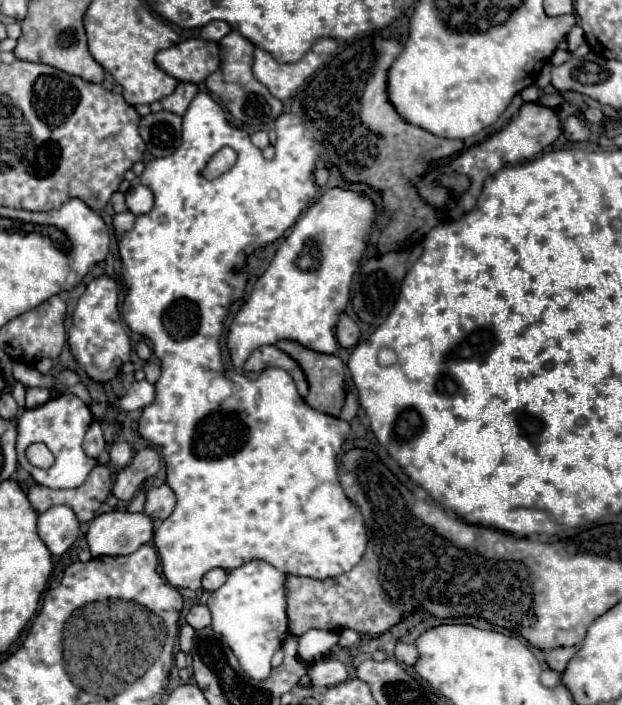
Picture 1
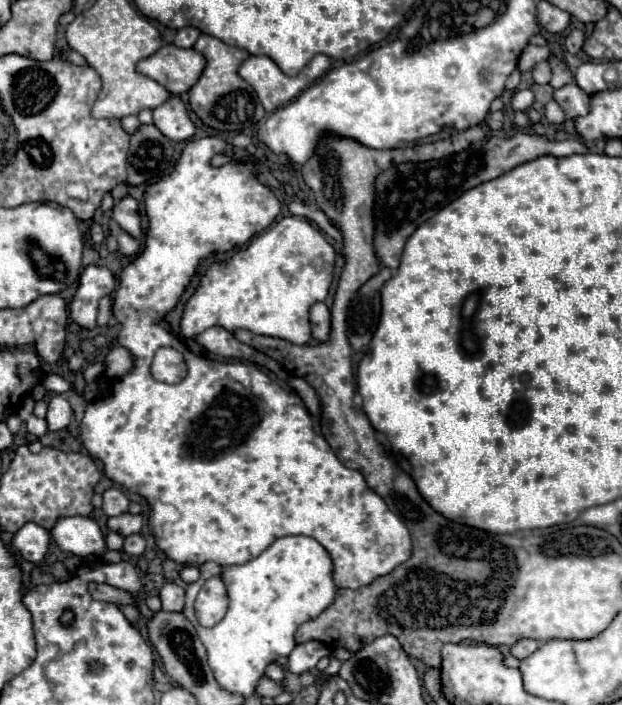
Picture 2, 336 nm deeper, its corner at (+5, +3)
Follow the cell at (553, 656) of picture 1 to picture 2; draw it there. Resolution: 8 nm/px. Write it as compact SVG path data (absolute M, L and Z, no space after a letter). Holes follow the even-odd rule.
M518 640L514 646L510 646L510 654L516 656L518 660L522 660L522 658L530 656L536 648L538 648L536 640Z

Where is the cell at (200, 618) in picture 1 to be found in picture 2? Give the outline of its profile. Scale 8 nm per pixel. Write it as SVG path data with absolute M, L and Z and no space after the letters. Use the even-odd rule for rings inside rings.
M166 582L160 590L160 600L162 600L162 610L180 612L184 608L184 588L174 582Z

